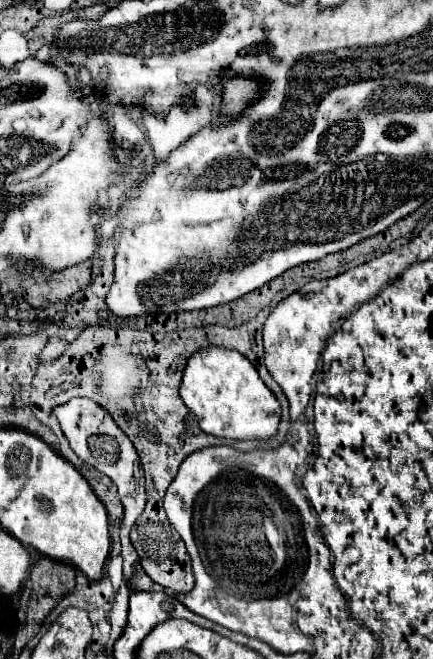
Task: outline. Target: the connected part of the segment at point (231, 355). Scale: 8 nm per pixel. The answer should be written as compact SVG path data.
M203 347L201 351L195 351L185 365L181 389L181 399L185 405L195 413L199 427L205 433L221 435L227 439L265 439L277 433L279 421L281 421L281 407L275 399L275 395L267 389L267 385L257 375L257 369L239 353L225 347Z

